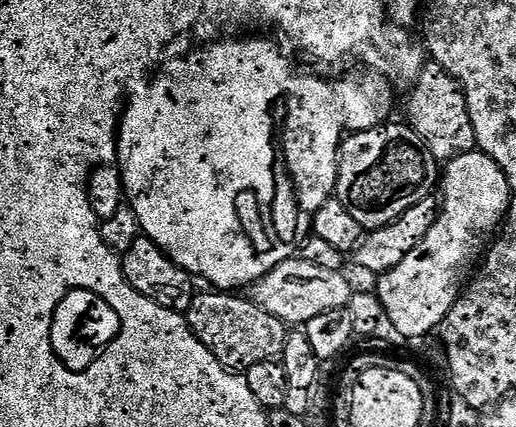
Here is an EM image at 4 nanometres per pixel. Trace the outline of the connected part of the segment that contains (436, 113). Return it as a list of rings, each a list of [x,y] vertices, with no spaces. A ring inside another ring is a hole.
[[[431,63],[419,76],[414,86],[415,94],[407,105],[409,124],[413,132],[425,143],[427,150],[434,155],[436,162],[446,163],[465,155],[476,152],[477,146],[473,122],[469,119],[467,96],[464,95],[459,82],[452,79],[442,67]]]

